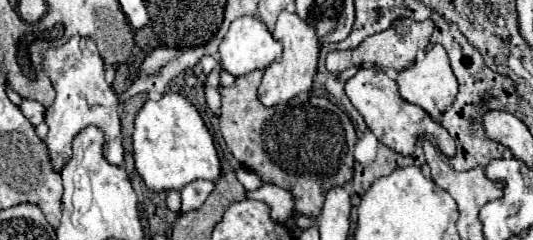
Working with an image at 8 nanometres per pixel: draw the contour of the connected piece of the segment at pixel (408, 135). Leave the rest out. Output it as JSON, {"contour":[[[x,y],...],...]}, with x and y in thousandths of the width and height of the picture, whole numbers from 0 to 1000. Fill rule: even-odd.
{"contour":[[[674,288],[670,313],[651,338],[647,388],[659,413],[659,429],[666,438],[666,454],[677,471],[677,488],[685,496],[685,513],[700,546],[700,563],[719,604],[737,621],[741,638],[771,646],[779,629],[779,588],[797,563],[797,571],[805,571],[805,579],[812,579],[820,596],[820,613],[827,621],[827,638],[835,654],[854,646],[850,571],[839,563],[839,546],[824,513],[816,513],[790,446],[779,446],[771,429],[756,429],[756,413],[749,413],[749,379],[741,363],[741,338],[730,329],[722,296]]]}

